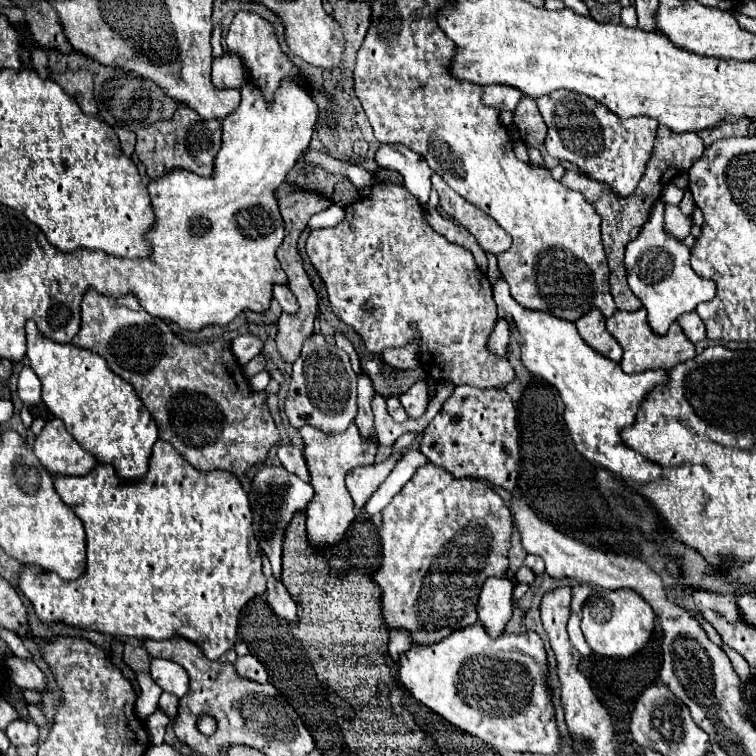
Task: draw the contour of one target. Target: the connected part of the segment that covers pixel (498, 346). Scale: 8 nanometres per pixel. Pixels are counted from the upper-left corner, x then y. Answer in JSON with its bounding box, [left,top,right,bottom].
[488,318,510,356]

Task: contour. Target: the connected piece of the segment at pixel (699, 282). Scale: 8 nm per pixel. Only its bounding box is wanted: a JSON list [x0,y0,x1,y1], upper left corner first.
[626,200,716,334]

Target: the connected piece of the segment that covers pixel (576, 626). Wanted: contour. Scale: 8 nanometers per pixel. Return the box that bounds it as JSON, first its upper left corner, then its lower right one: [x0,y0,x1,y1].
[568,612,592,656]

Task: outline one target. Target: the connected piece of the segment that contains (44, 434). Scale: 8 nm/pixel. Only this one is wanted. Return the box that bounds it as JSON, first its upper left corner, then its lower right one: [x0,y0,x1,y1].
[34,420,98,476]

